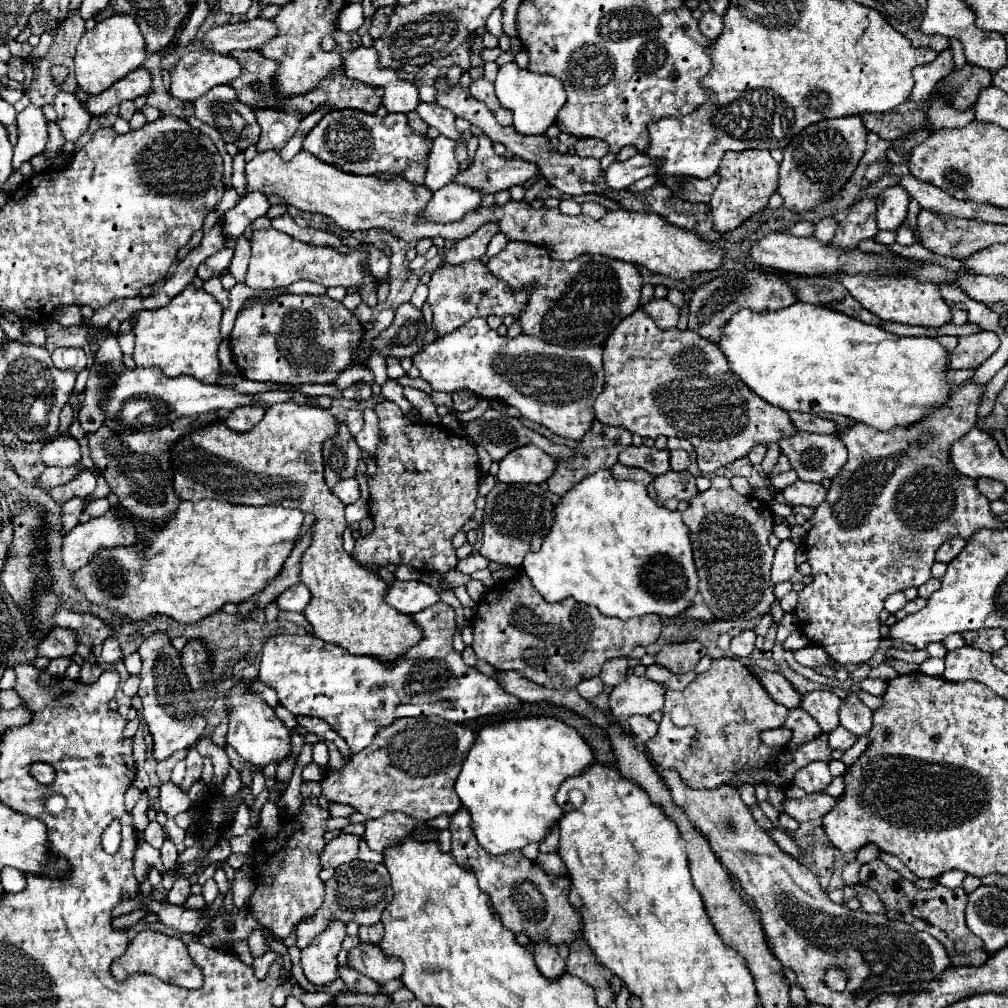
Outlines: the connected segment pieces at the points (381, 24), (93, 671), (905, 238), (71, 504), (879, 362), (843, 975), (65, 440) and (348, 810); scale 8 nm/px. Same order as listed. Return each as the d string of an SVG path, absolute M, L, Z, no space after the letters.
M387 5L387 7L379 7L375 13L373 13L373 23L371 23L371 29L369 29L369 35L373 37L373 39L377 39L377 37L381 37L381 33L385 31L385 27L387 27L387 23L389 23L389 15L393 13L393 7L391 5Z
M85 661L85 665L81 667L79 681L85 683L85 685L91 685L91 683L95 683L95 681L101 677L101 673L103 673L103 669L101 669L99 665L89 665L89 663Z
M903 223L903 225L899 227L899 231L897 231L897 243L899 243L899 245L911 245L911 243L915 243L913 229L911 229L907 223Z
M73 497L67 503L63 503L63 529L71 531L77 523L79 523L79 515L83 513L85 507L85 499Z
M793 303L777 313L739 311L725 325L719 349L729 359L733 373L761 399L785 411L835 413L879 431L911 427L927 417L929 409L939 409L949 401L953 387L947 383L949 353L933 337L903 337L883 331L877 325L861 323L823 305Z
M829 967L825 971L825 977L823 977L823 983L831 989L831 991L845 991L845 983L849 981L849 975L845 969L841 967Z
M61 435L61 437L55 437L49 443L45 443L41 457L43 457L43 463L47 463L47 465L69 467L69 465L75 465L81 461L81 447L79 447L77 439L73 439L71 435Z
M330 803L329 805L330 818L348 817L356 812L354 808L349 805Z

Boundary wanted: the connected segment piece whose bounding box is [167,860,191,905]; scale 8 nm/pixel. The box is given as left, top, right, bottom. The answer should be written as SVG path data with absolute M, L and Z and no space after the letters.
M177 860L175 873L174 873L174 883L173 889L167 893L167 901L173 903L173 905L183 905L187 901L187 897L191 895L191 883L187 879L182 879L179 875L179 869L181 865L179 860Z

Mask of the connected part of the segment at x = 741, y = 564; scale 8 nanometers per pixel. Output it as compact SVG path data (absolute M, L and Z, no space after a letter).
M713 477L711 481L711 489L689 501L681 501L677 507L683 513L683 521L689 527L693 541L703 541L699 549L693 549L699 573L699 593L715 619L749 621L763 617L775 601L775 585L771 581L775 549L767 543L767 537L773 531L773 513L765 501L735 493L727 477Z

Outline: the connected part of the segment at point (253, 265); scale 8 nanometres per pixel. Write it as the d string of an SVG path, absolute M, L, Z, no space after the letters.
M255 229L251 235L251 261L249 271L245 275L245 285L251 289L275 289L275 287L287 287L295 281L307 279L321 283L325 287L351 287L363 285L365 275L371 277L369 271L365 271L361 265L367 261L367 253L361 249L351 249L349 255L337 253L333 247L315 247L301 241L291 239L287 233L269 229Z

